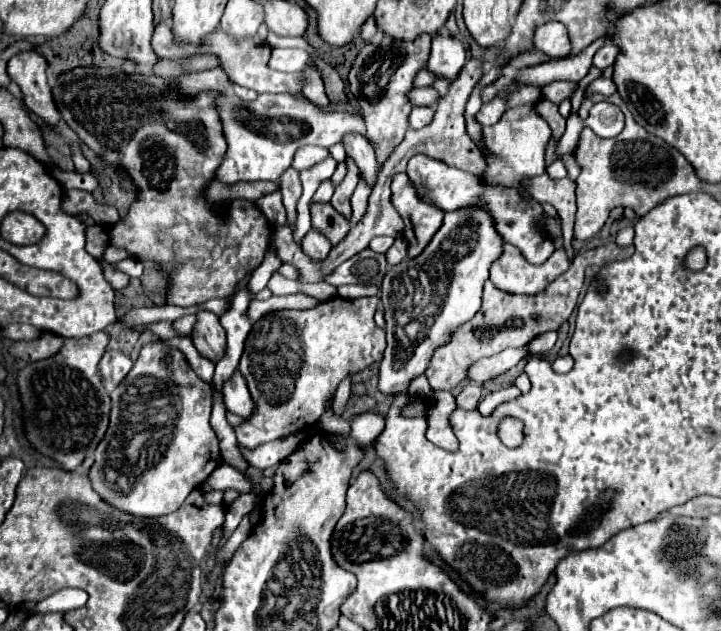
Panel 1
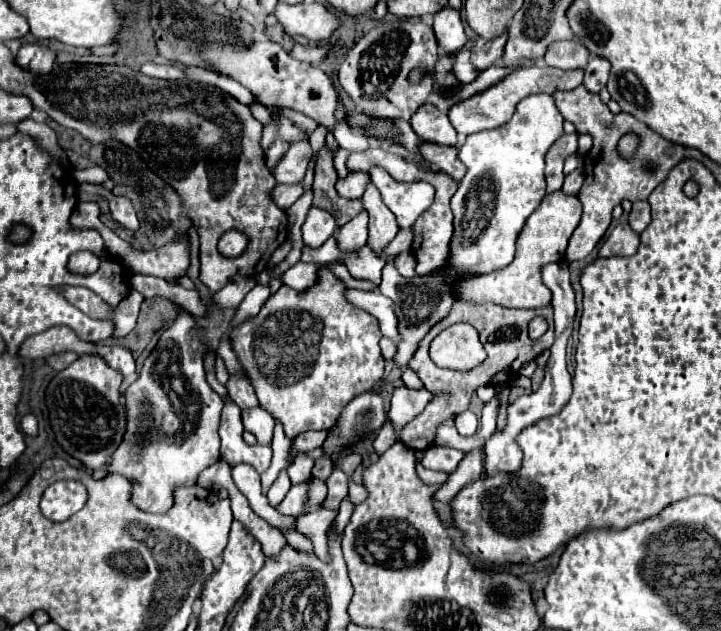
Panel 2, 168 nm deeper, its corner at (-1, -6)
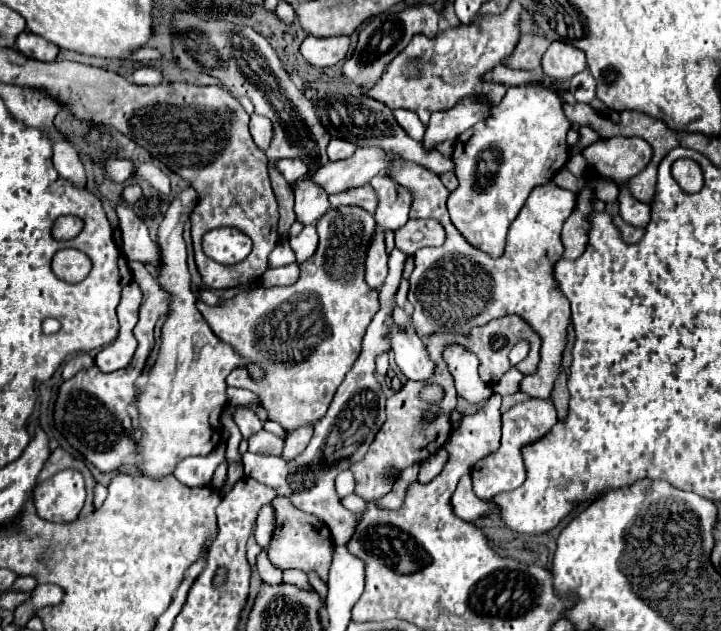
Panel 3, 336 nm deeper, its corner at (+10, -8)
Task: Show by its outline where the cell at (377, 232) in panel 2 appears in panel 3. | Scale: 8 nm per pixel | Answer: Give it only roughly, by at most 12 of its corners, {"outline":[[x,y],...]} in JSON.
{"outline":[[376,229],[366,253],[366,283],[384,283],[388,255]]}

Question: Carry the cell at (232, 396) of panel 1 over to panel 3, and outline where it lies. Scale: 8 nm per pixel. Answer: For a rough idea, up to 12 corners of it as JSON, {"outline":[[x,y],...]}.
{"outline":[[272,433],[248,437],[248,451],[280,455],[284,441]]}

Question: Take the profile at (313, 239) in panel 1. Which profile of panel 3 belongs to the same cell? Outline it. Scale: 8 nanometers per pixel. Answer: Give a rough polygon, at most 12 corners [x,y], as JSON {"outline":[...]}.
{"outline":[[298,181],[296,221],[316,225],[330,209],[328,195],[308,181]]}

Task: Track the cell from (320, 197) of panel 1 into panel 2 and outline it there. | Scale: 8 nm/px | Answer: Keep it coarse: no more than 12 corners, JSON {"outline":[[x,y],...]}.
{"outline":[[339,147],[335,153],[335,169],[339,177],[347,171],[349,151]]}

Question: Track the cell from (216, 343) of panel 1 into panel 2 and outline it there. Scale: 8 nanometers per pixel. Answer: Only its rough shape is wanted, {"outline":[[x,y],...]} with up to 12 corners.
{"outline":[[231,377],[231,399],[241,409],[259,407],[247,377]]}

